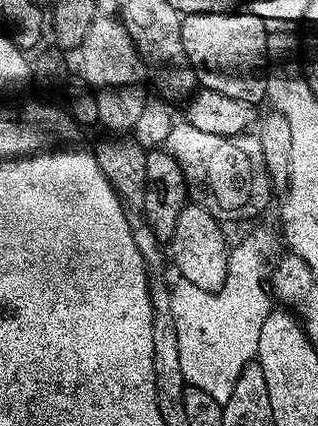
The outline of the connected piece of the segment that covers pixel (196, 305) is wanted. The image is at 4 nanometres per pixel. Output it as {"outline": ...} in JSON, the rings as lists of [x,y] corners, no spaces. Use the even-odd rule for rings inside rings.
{"outline":[[[179,278],[175,287],[169,288],[170,312],[176,329],[176,342],[180,345],[180,373],[184,373],[187,384],[196,389],[204,389],[208,397],[217,403],[226,403],[236,389],[236,381],[243,369],[257,356],[258,348],[254,339],[260,341],[260,335],[254,335],[254,323],[238,323],[238,303],[234,303],[234,279],[226,279],[219,291],[196,289],[187,279]]]}

